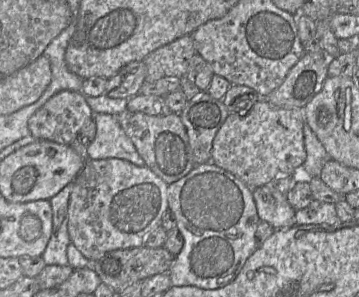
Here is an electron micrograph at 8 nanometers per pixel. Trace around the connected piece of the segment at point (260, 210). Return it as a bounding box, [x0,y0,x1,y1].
[253,184,295,230]

